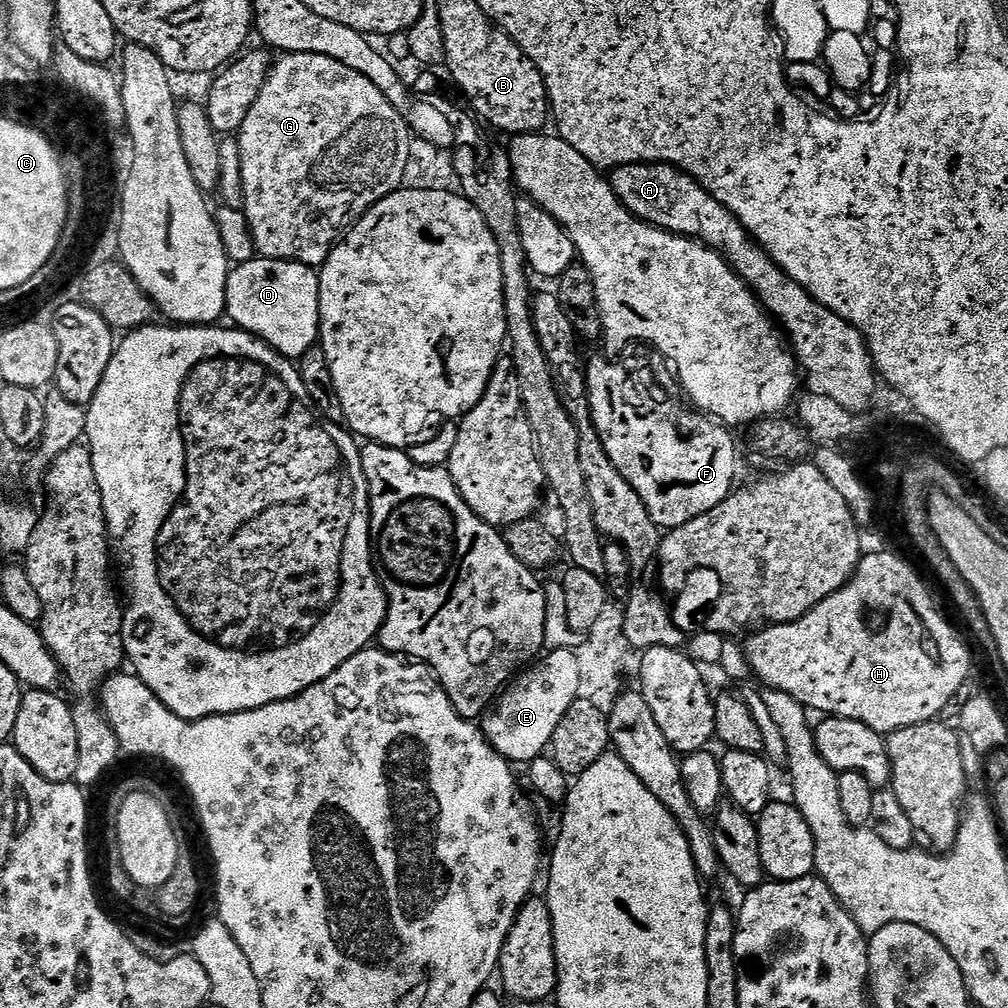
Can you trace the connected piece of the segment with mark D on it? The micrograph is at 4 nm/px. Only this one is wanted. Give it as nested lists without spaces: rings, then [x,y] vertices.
[[[255,258],[241,263],[229,273],[226,312],[233,325],[265,340],[285,361],[299,361],[320,340],[320,272],[297,260]]]

